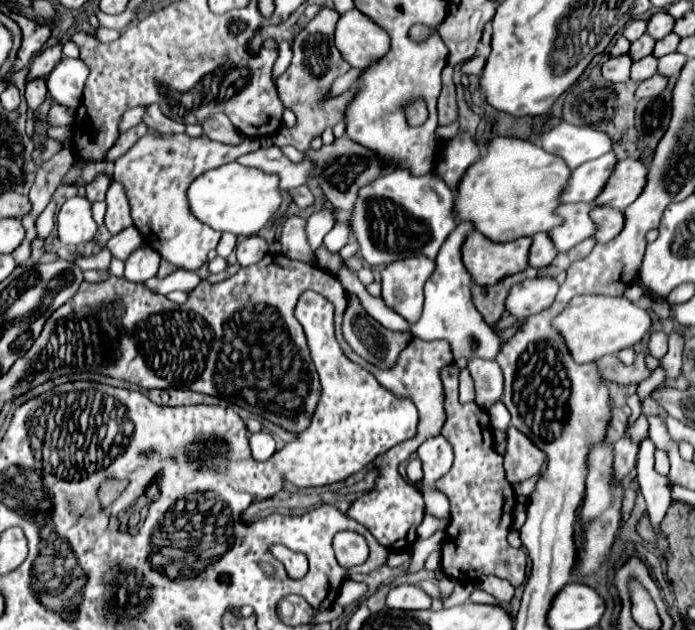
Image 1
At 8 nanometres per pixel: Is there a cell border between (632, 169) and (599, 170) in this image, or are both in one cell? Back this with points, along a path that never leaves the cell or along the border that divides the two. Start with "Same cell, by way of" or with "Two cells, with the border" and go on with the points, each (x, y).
Two cells, with the border (595, 198), (596, 195), (599, 195), (600, 189), (603, 189), (604, 183), (607, 183), (608, 177), (613, 173), (615, 164), (618, 161)

